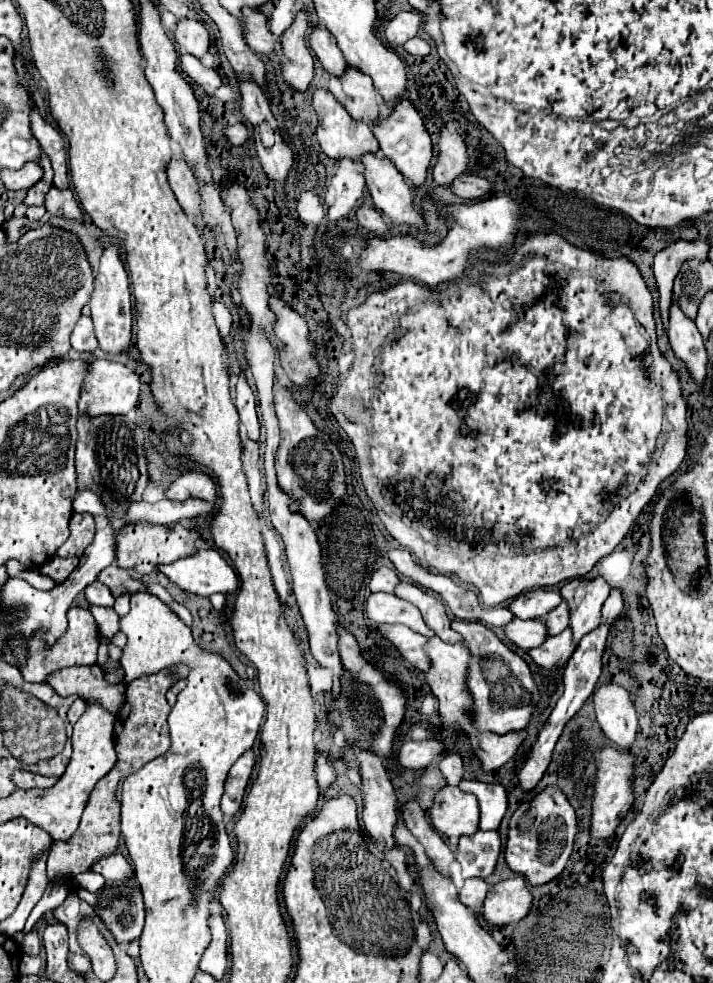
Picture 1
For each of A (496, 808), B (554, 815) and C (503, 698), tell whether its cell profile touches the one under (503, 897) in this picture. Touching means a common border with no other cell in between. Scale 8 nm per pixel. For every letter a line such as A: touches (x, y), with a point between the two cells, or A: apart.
A: apart
B: touches (525, 878)
C: apart

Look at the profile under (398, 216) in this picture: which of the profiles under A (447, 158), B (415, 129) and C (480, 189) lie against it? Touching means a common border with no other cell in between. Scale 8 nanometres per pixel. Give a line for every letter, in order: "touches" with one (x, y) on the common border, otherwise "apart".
A: apart
B: touches (401, 173)
C: apart

